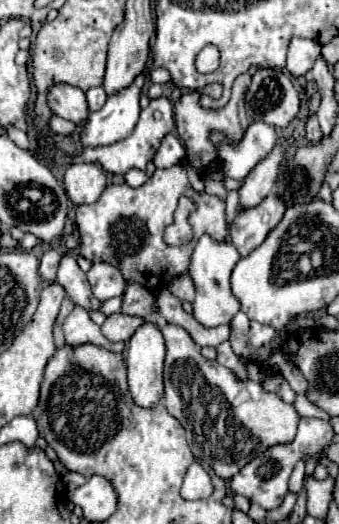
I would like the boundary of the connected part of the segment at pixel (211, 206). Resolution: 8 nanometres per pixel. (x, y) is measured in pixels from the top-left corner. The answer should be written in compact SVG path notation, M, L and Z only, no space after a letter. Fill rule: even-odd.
M172 165L168 169L156 169L154 175L138 189L124 185L108 185L100 199L90 205L80 205L76 209L76 223L80 231L80 255L92 263L106 261L122 269L128 283L140 283L146 289L166 287L174 277L188 271L190 253L200 235L208 233L216 241L224 239L228 233L224 199L208 193L198 193L192 189L186 169L182 165ZM186 195L196 203L196 211L190 215L190 225L194 237L190 243L174 247L166 245L162 239L164 227L174 223L174 211L178 199Z

